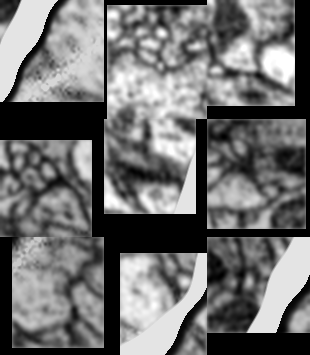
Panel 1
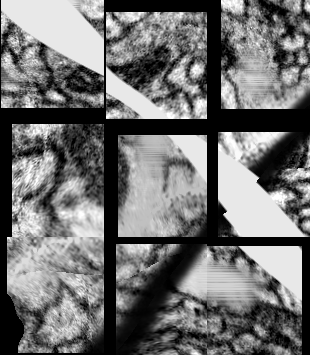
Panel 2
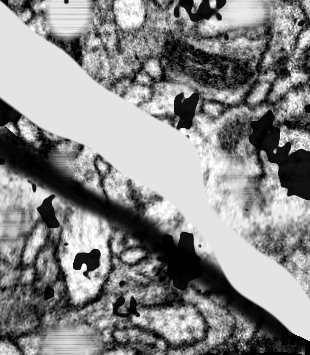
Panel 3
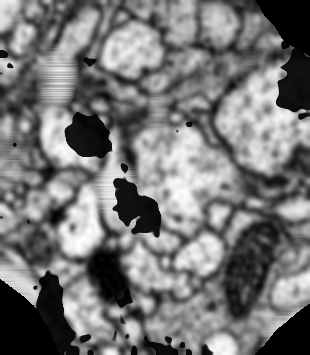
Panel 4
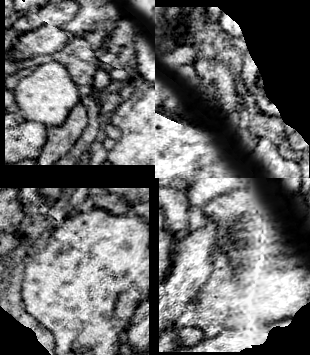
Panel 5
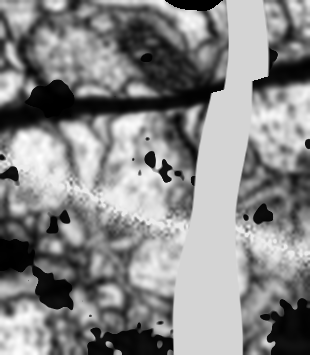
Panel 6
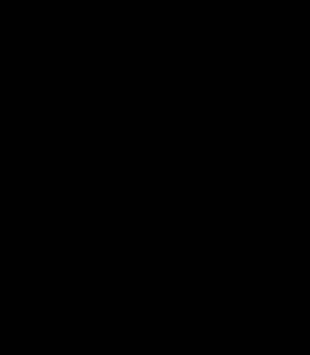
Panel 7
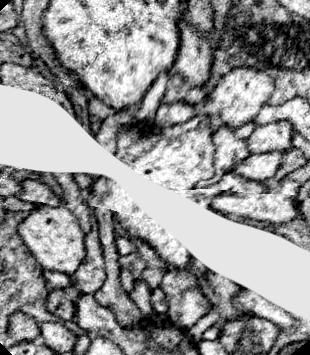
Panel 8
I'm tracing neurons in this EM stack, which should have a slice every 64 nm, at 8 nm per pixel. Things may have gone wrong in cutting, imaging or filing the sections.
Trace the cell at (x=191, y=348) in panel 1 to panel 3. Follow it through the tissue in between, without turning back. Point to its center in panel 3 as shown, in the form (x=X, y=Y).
(x=131, y=286)

